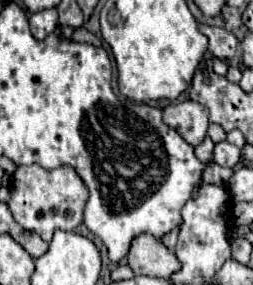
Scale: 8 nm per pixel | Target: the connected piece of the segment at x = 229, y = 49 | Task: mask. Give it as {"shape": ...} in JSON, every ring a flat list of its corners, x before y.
{"shape":[[199,24,199,30,209,38,209,52,215,58,219,58,219,60,231,60,233,58,237,38,231,32,227,32,225,28,205,26,205,24]]}

